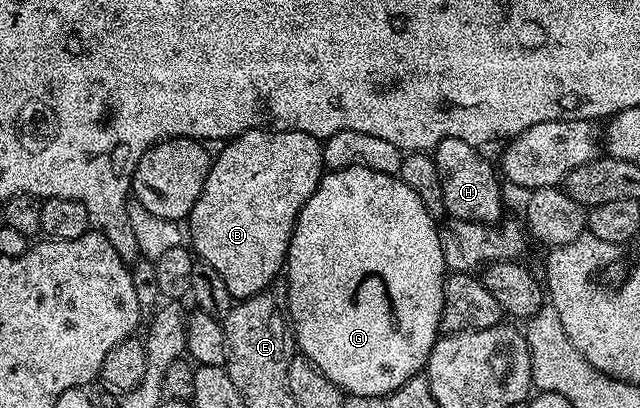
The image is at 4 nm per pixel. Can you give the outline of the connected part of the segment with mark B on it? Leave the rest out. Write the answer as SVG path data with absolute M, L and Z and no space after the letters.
M251 128L249 132L227 141L221 148L224 149L217 156L215 153L211 161L202 194L198 202L194 202L187 218L186 232L190 237L191 251L203 263L218 270L232 297L246 300L250 296L261 295L279 272L281 275L288 259L296 217L324 177L324 150L321 141L310 134L262 128Z

